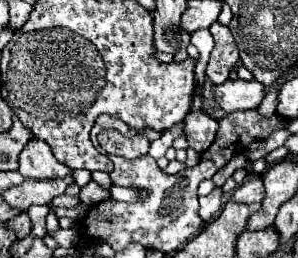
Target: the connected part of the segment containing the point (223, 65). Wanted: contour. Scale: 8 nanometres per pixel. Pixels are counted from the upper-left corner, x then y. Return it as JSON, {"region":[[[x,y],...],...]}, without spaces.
{"region":[[[213,23],[209,31],[215,39],[215,47],[211,51],[211,59],[207,65],[207,77],[211,79],[211,83],[219,85],[229,79],[229,71],[239,61],[239,53],[229,27],[223,27],[221,23]]]}

